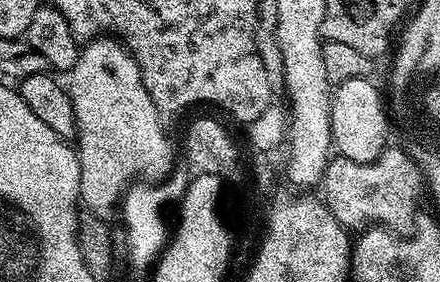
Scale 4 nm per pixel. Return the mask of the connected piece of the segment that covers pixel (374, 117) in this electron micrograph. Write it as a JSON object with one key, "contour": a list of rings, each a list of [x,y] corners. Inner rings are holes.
{"contour":[[[360,76],[351,82],[336,85],[329,121],[333,135],[332,147],[340,155],[351,158],[351,162],[378,160],[387,147],[391,120],[387,115],[387,104],[381,101],[381,92],[372,84],[372,79]]]}

